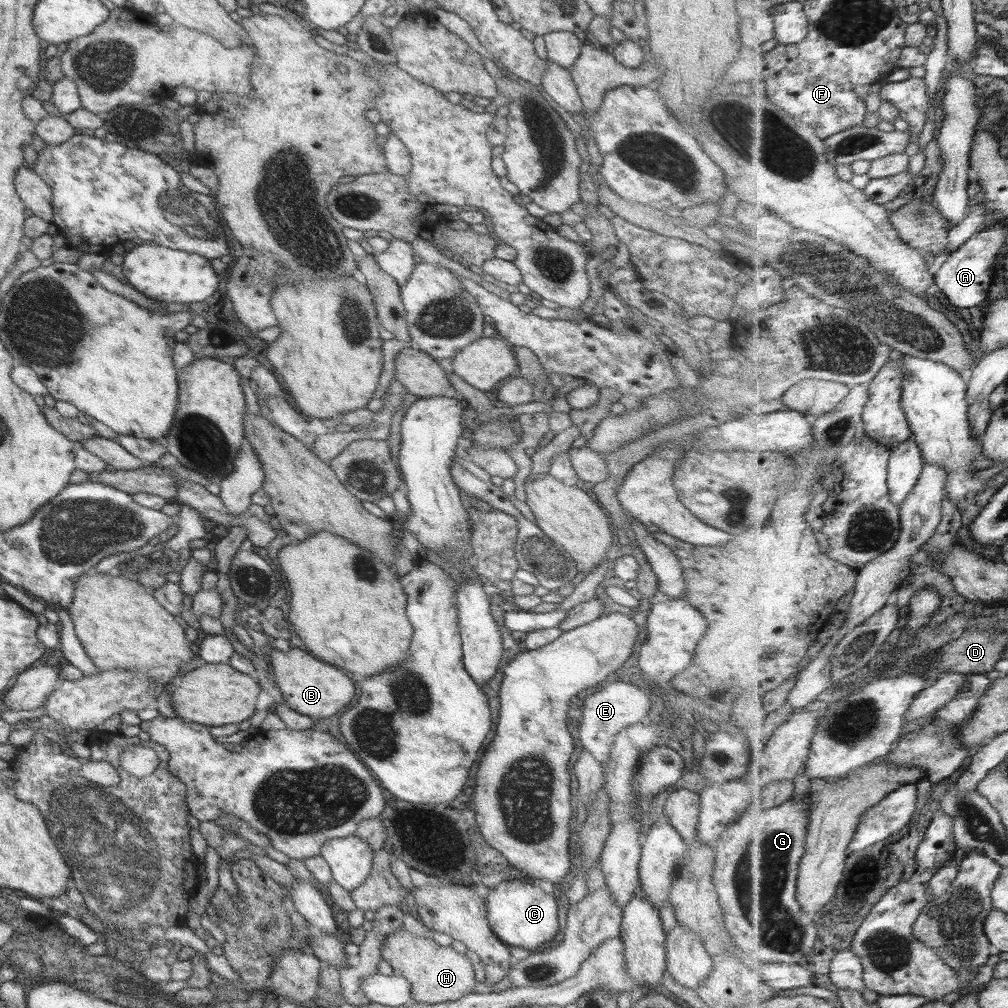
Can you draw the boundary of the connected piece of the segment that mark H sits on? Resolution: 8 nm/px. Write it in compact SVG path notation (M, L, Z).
M398 928L391 934L386 934L379 954L381 960L391 967L393 975L398 975L410 984L411 1002L439 1004L459 1000L473 992L475 974L470 961L464 955L454 952L451 947L438 945L432 938L419 938Z

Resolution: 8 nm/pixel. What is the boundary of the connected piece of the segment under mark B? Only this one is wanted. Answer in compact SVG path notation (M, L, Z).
M272 648L267 659L284 702L284 704L275 703L271 711L283 721L284 727L289 730L311 729L315 725L313 724L315 720L329 718L345 710L345 706L349 706L349 702L355 696L355 688L347 675L333 665L317 660L307 651L292 648L287 652L281 652Z

